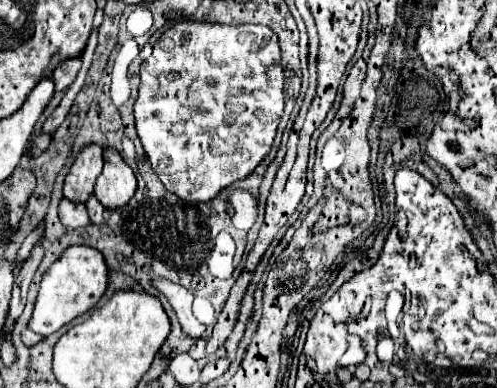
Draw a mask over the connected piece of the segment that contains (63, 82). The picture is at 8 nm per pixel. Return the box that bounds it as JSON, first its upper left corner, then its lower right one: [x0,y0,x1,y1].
[53,57,81,91]

